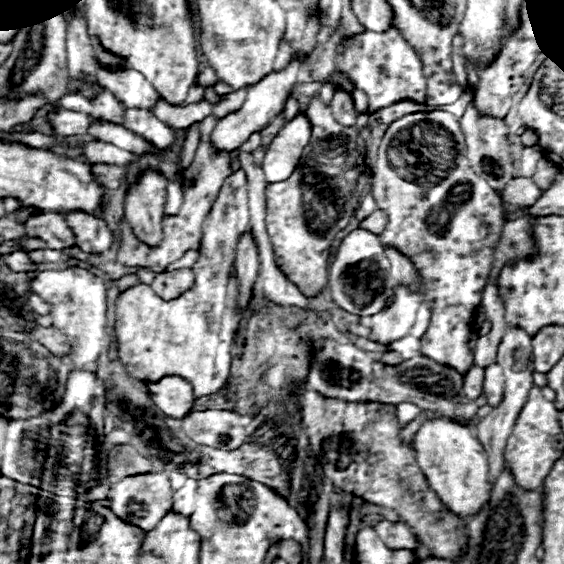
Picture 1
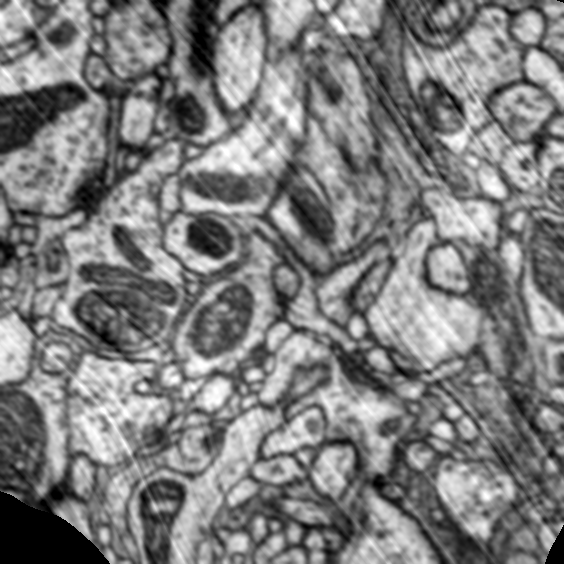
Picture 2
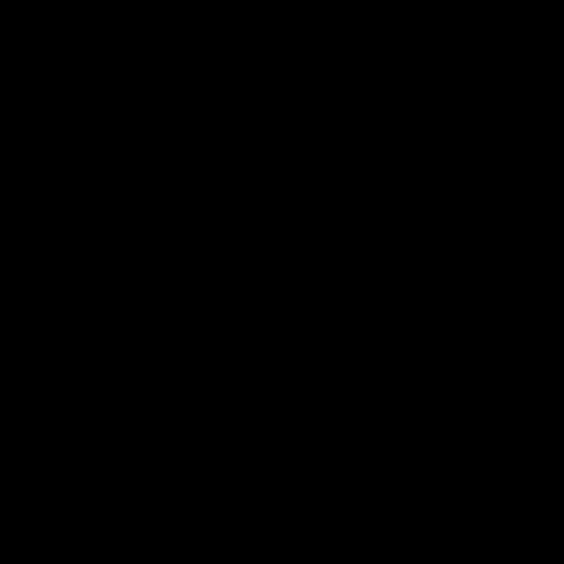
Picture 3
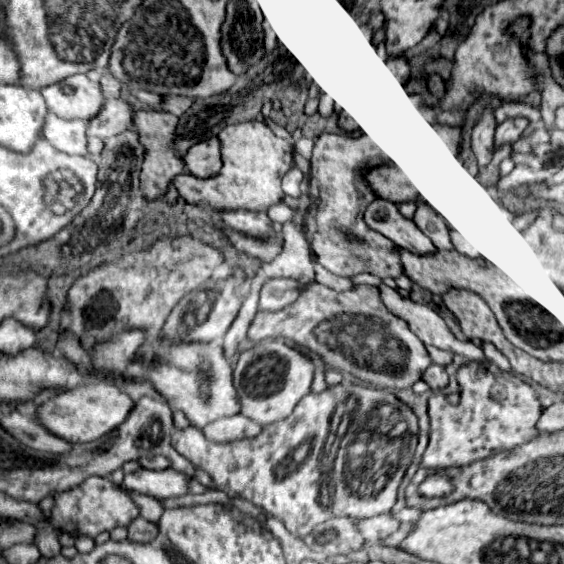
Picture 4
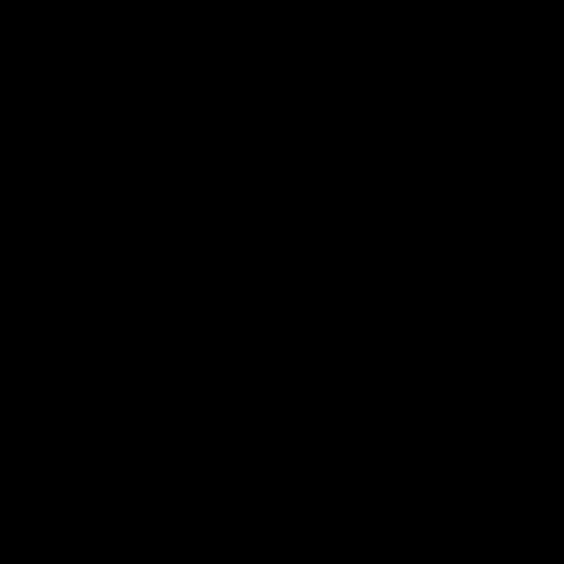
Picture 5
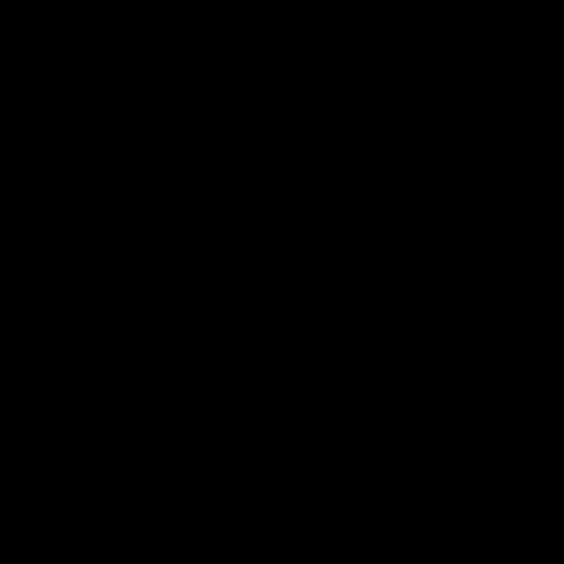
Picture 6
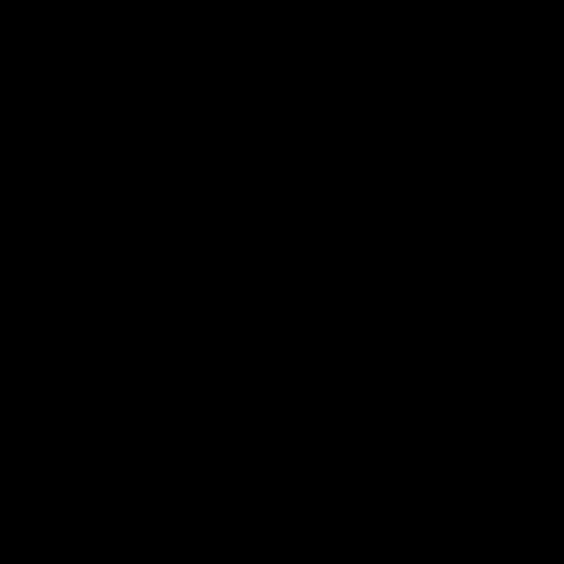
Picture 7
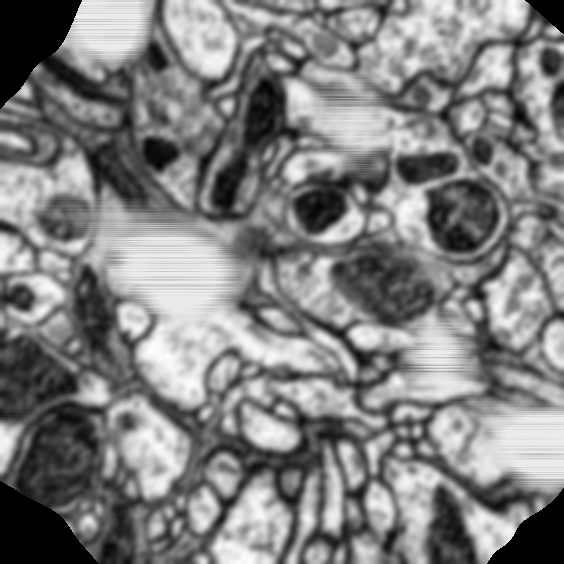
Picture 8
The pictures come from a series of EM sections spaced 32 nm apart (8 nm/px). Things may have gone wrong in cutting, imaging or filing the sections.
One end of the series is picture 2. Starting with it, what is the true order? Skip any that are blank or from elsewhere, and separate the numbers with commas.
2, 4, 1, 8

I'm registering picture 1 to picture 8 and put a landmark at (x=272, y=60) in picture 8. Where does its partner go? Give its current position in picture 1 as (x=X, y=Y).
(x=472, y=394)

